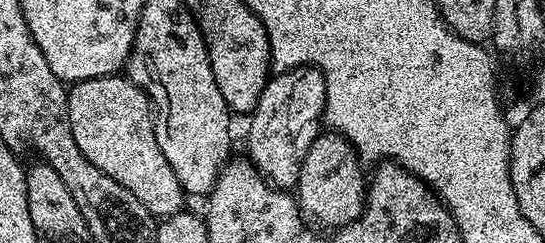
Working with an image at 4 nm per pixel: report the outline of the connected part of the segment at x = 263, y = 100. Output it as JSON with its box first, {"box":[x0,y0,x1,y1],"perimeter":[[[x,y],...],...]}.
{"box":[248,65,325,189],"perimeter":[[[312,65],[274,74],[259,97],[249,123],[248,158],[278,189],[296,188],[307,149],[317,140],[325,113],[325,74]]]}

